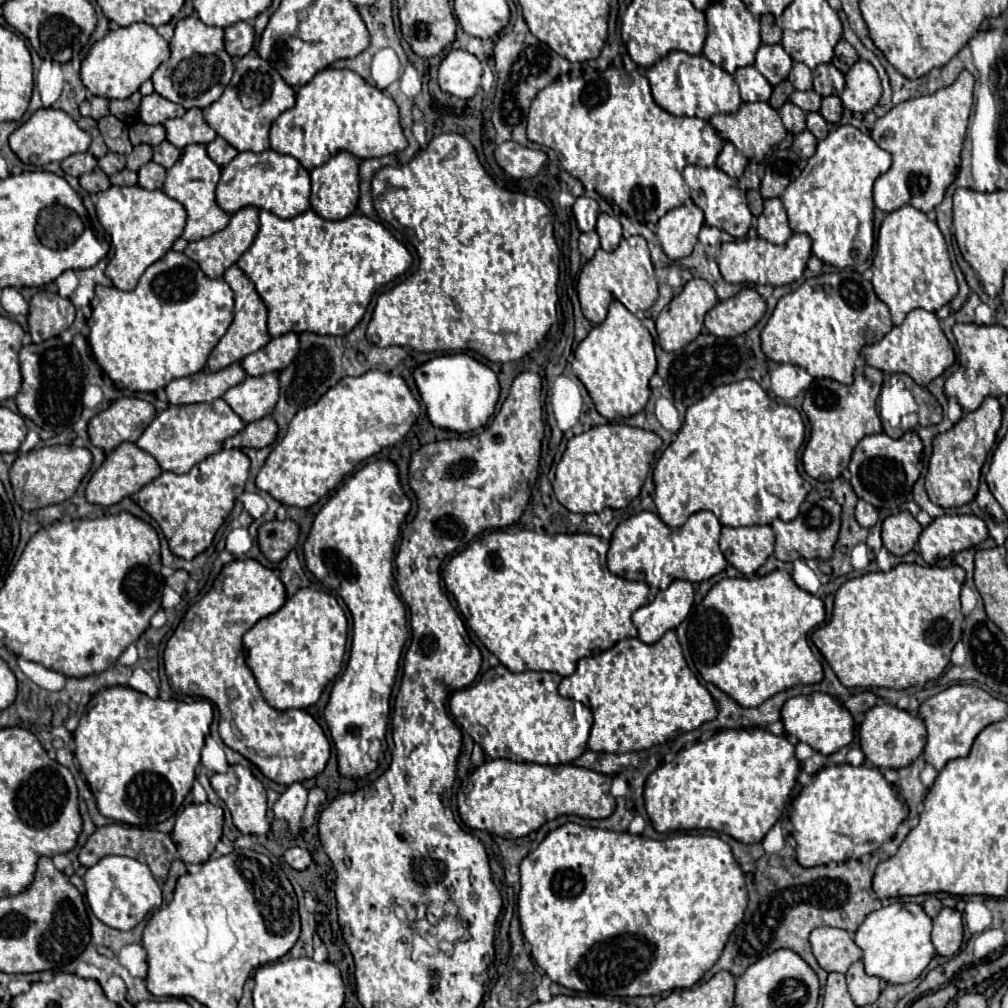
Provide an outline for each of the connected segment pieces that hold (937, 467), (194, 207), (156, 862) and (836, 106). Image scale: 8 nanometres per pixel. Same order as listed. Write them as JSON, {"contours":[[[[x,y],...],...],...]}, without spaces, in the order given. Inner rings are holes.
{"contours":[[[[989,396],[983,400],[983,404],[975,412],[965,414],[951,430],[939,434],[933,440],[933,456],[925,476],[925,490],[931,502],[943,508],[959,508],[975,500],[981,466],[985,464],[985,458],[995,444],[995,436],[1001,426],[1001,414],[1003,410],[997,398]]],[[[191,144],[185,146],[181,152],[181,158],[167,170],[167,178],[163,184],[163,192],[181,202],[187,210],[187,226],[183,230],[183,236],[187,242],[207,238],[219,230],[223,230],[229,224],[229,214],[223,212],[215,202],[215,186],[219,182],[219,166],[207,156],[207,150],[203,144]]],[[[109,824],[109,826],[101,826],[97,828],[87,844],[81,848],[79,852],[79,862],[83,866],[93,866],[97,864],[101,858],[105,856],[111,856],[111,854],[119,854],[119,856],[129,856],[129,858],[135,858],[139,862],[147,862],[153,878],[163,884],[167,874],[169,874],[169,868],[171,868],[171,862],[177,858],[177,848],[171,840],[169,834],[163,834],[163,832],[157,832],[157,830],[143,830],[143,828],[137,828],[137,826],[119,826],[119,824]]],[[[827,96],[827,98],[823,98],[823,104],[821,104],[819,114],[821,114],[829,124],[839,124],[841,114],[843,114],[843,106],[841,106],[839,96]]]]}

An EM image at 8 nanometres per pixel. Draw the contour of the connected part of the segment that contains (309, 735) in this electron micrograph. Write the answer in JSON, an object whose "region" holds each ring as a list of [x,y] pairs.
{"region":[[[233,560],[223,566],[211,590],[195,602],[175,628],[165,646],[165,670],[169,684],[179,694],[205,696],[219,710],[219,734],[223,742],[251,760],[277,784],[303,782],[323,772],[331,746],[321,726],[306,710],[275,710],[269,706],[245,662],[243,634],[261,618],[285,604],[285,586],[257,560]]]}

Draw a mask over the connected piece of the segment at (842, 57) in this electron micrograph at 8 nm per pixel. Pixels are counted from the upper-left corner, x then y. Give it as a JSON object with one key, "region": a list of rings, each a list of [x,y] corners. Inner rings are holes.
{"region":[[[839,40],[839,44],[835,46],[835,56],[833,56],[833,66],[837,68],[837,70],[841,70],[843,74],[855,64],[859,60],[859,56],[857,56],[857,52],[855,52],[855,48],[849,44],[849,42],[845,42],[845,40]]]}

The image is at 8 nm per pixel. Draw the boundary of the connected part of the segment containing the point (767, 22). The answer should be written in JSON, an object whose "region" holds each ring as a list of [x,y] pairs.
{"region":[[[771,14],[761,16],[761,40],[763,40],[763,44],[781,42],[781,28],[775,24],[775,18]]]}

